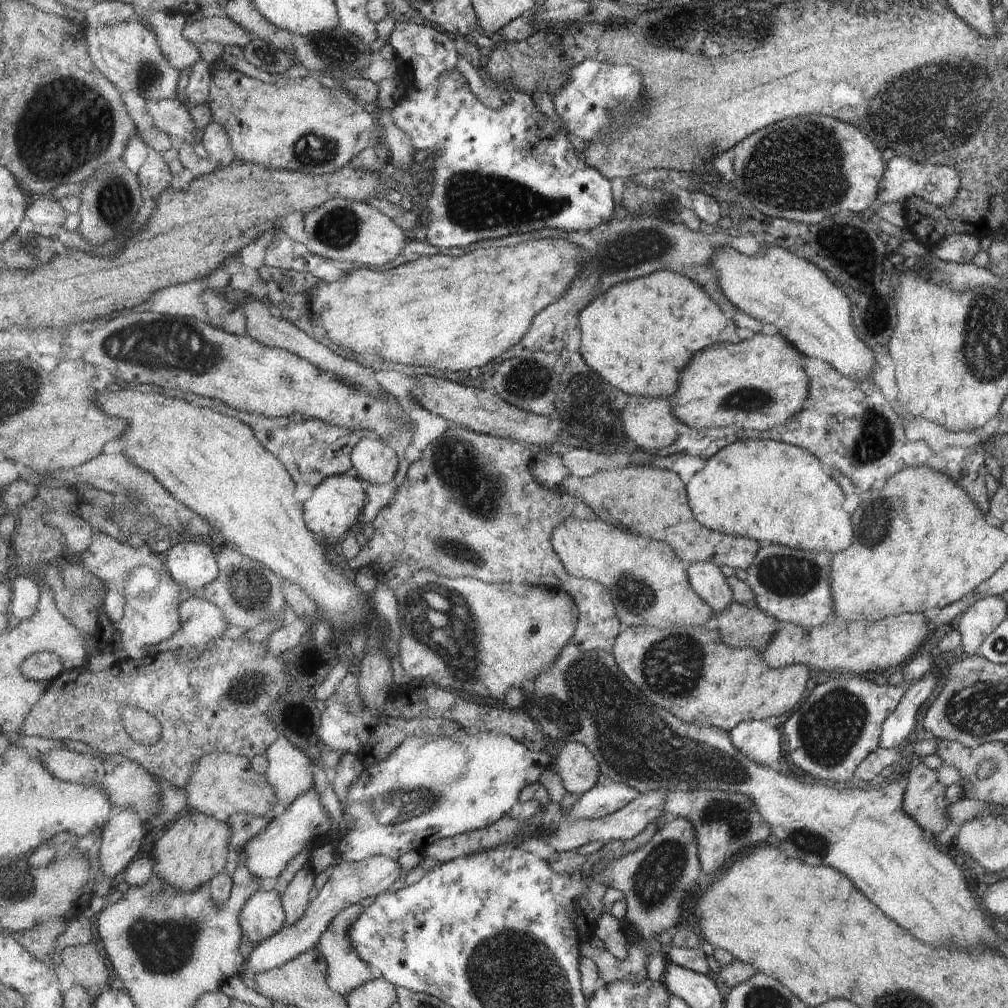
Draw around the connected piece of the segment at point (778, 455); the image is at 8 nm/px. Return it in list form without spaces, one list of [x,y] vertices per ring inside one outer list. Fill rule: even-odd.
[[[742,439],[706,459],[706,465],[687,484],[692,510],[705,527],[734,536],[777,544],[798,550],[835,553],[852,542],[852,515],[843,507],[845,495],[824,465],[810,454],[788,443],[765,439]]]

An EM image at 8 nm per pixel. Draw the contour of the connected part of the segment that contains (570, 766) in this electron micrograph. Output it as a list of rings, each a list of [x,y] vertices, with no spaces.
[[[566,742],[557,758],[557,774],[570,792],[586,794],[599,784],[603,774],[596,754],[582,742]]]

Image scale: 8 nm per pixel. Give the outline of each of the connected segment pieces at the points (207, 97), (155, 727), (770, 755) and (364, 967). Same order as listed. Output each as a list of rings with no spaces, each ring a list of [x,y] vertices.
[[[203,58],[190,73],[190,82],[185,91],[185,100],[190,106],[210,104],[212,94],[213,64]]]
[[[128,706],[128,714],[124,714],[124,720],[128,722],[128,732],[132,738],[144,744],[158,744],[162,738],[162,723],[146,710],[136,710],[134,706]]]
[[[763,720],[740,722],[728,732],[736,750],[762,766],[776,767],[782,756],[782,736]]]
[[[358,903],[341,912],[332,921],[330,928],[328,928],[327,933],[319,944],[324,958],[328,960],[328,982],[337,993],[352,994],[352,992],[356,992],[356,989],[362,988],[370,981],[373,981],[378,975],[372,966],[358,954],[356,946],[352,944],[352,926],[358,922],[358,918],[362,916],[364,909],[364,906]]]

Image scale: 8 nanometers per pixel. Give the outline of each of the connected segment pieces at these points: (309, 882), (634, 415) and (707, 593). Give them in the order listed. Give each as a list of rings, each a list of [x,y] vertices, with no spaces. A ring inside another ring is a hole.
[[[311,862],[298,873],[292,884],[288,886],[288,892],[283,896],[283,903],[291,922],[299,921],[307,913],[311,905],[310,894],[317,887],[317,875]]]
[[[628,395],[623,427],[642,450],[660,450],[676,444],[686,428],[668,398]]]
[[[699,562],[688,565],[688,572],[695,592],[711,605],[713,611],[722,612],[734,601],[731,585],[716,563]]]

